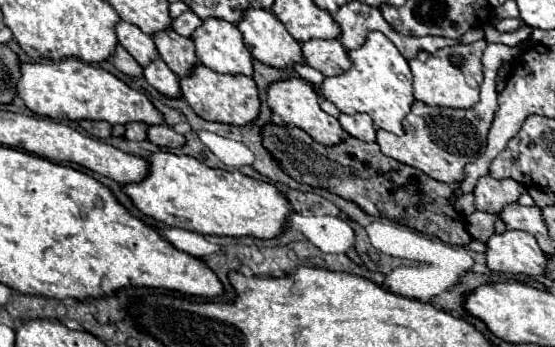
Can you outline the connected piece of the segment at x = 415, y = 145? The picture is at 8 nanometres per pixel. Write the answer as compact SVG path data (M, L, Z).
M491 43L487 45L483 53L483 73L485 81L481 85L481 99L477 107L473 109L447 109L447 107L429 107L421 101L415 101L411 113L405 117L405 135L397 137L393 133L387 133L383 129L377 131L377 145L381 151L399 163L411 165L427 173L429 177L443 181L443 183L459 183L465 173L463 167L467 163L473 163L487 145L487 133L493 123L495 111L497 111L497 71L503 61L515 59L521 53L519 45L501 45Z

